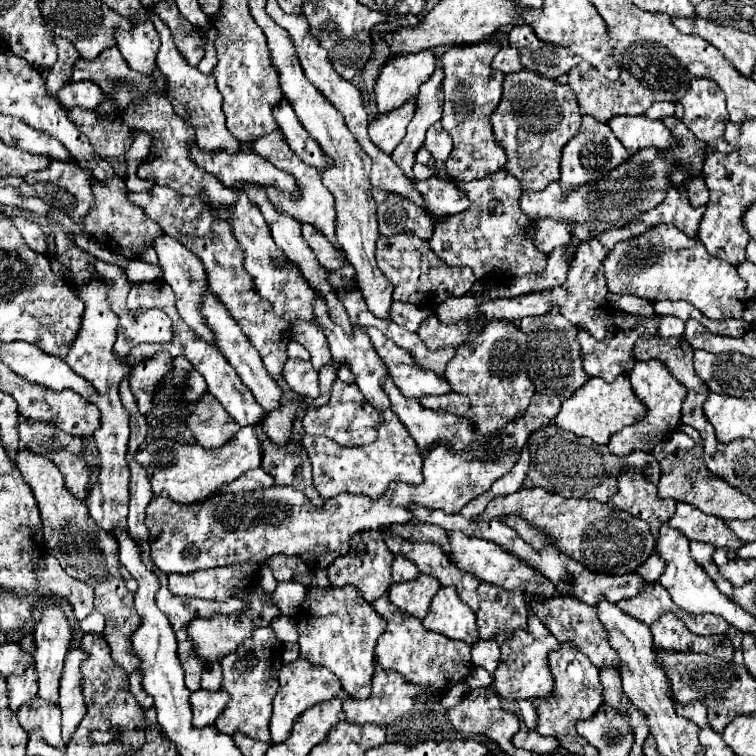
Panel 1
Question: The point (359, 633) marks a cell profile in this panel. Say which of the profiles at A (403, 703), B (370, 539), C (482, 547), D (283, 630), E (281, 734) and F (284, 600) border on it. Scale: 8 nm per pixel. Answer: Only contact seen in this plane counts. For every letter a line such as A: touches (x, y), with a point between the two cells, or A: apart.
A: touches (370, 684)
B: touches (356, 591)
C: apart
D: touches (297, 629)
E: touches (324, 667)
F: touches (302, 602)

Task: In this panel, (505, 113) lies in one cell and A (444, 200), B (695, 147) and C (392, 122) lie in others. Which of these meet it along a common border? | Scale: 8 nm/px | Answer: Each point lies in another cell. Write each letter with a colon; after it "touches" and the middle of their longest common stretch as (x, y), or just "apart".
A: apart
B: touches (543, 189)
C: apart

